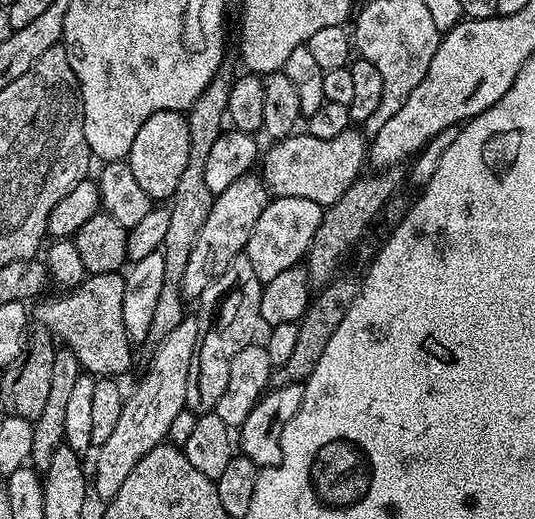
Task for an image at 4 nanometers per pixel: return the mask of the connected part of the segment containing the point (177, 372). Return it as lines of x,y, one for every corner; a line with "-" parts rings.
186,315
166,339
162,339
155,346
156,351
148,361
148,370
144,378
136,385
133,393
129,392
124,398
122,415
110,439
102,443
96,450
96,474
91,474
90,485
101,497
101,502
107,503
118,495
122,483
138,467
138,459
154,447
168,441
170,423
179,413
186,409
186,383
190,379
190,367
196,357
196,344
200,341
200,332
195,316

